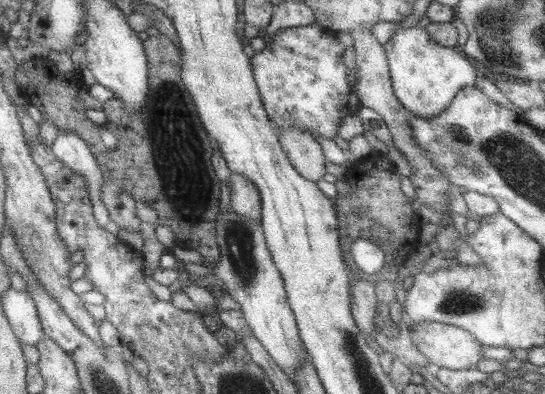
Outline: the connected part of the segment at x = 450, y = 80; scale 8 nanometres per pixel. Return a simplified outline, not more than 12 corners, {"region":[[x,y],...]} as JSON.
{"region":[[401,27],[383,48],[393,94],[434,117],[478,76],[425,28]]}

